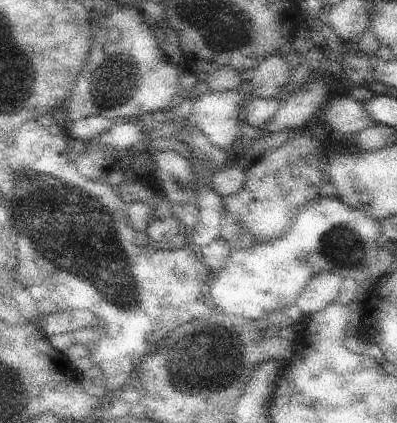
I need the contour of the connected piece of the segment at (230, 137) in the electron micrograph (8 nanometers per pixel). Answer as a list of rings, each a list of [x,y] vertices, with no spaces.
[[[237,90],[203,94],[187,118],[191,126],[199,126],[203,134],[221,150],[229,150],[241,132],[240,115],[250,96]]]

